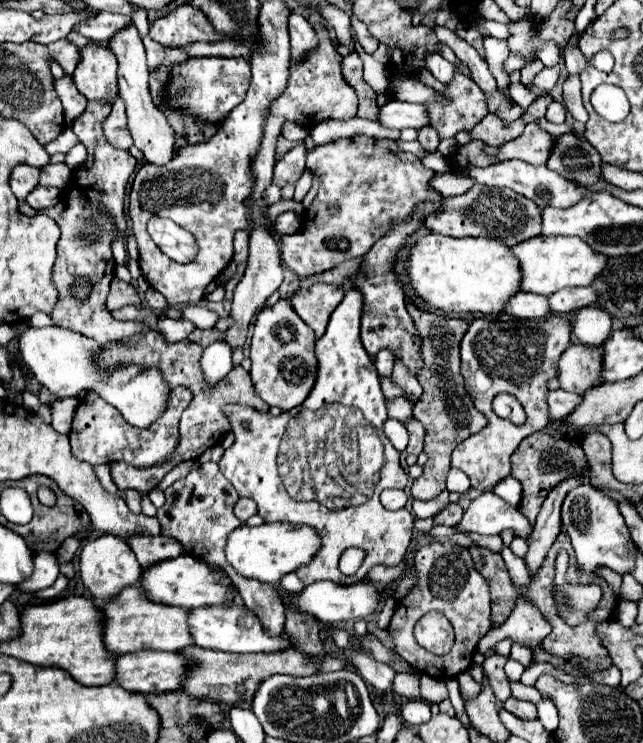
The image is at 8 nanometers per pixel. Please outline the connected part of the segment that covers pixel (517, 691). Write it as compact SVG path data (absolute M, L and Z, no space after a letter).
M513 682L511 684L511 692L513 692L513 696L517 700L527 700L527 702L533 702L533 704L539 704L541 702L541 694L533 686L523 686L519 682Z

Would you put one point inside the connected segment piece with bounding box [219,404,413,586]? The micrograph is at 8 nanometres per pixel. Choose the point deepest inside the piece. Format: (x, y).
(249, 464)

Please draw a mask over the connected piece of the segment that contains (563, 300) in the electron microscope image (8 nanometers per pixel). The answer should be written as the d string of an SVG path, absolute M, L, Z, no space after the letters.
M565 288L549 296L549 304L553 314L569 314L573 310L597 304L597 292L595 288Z

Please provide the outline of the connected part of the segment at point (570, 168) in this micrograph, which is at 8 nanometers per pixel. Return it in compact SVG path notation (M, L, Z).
M563 134L557 138L547 168L559 172L573 182L589 186L603 180L599 176L599 162L599 152L585 138L577 134Z

